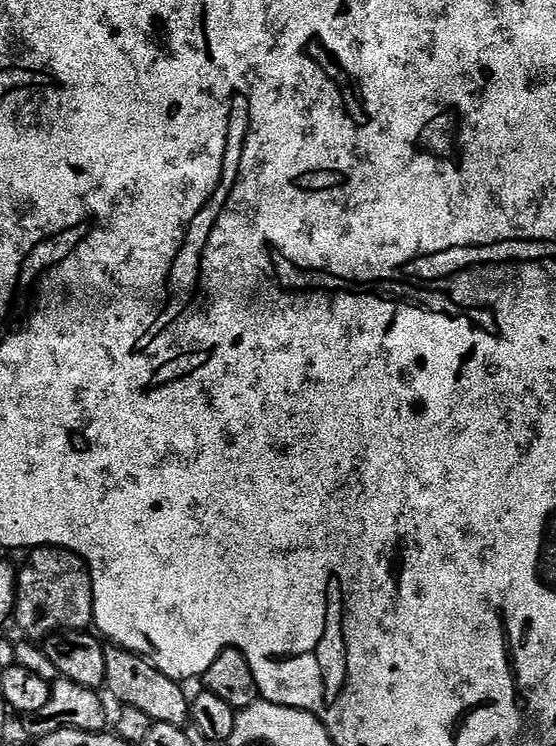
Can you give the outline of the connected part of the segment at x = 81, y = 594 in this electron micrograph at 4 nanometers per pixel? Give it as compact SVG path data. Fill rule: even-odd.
M33 548L27 553L28 561L18 568L16 578L16 610L14 624L17 624L29 641L42 642L47 636L65 630L84 630L93 623L92 607L96 605L96 594L92 586L92 572L88 563L69 548Z

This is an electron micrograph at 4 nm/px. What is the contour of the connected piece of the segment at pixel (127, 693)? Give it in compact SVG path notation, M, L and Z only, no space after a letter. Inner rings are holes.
M105 647L106 654L106 692L109 697L121 700L121 705L142 710L157 724L169 724L184 728L190 720L190 696L184 693L181 681L171 680L159 672L151 662L125 648Z

